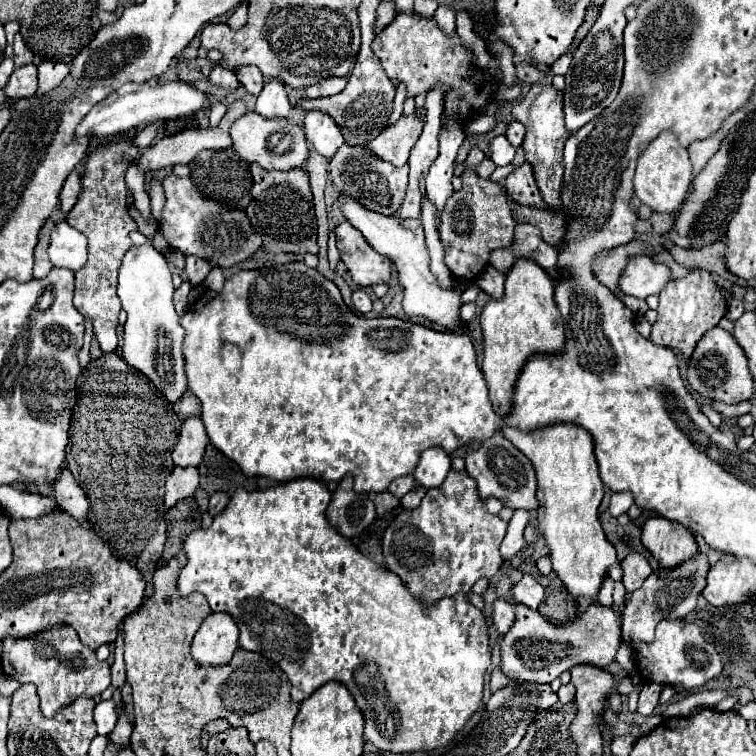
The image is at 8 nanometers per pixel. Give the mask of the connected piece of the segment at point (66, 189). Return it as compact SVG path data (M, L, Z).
M73 170L73 172L69 174L69 178L65 180L63 190L61 190L61 196L59 196L63 214L69 214L69 212L71 212L71 208L77 204L79 194L81 194L81 174L79 174L77 170Z

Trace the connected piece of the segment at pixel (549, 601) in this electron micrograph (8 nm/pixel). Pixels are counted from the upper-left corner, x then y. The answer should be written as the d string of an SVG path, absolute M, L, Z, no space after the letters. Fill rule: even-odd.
M551 572L549 576L539 576L537 580L545 586L545 600L539 606L538 611L553 624L567 624L575 618L577 602L567 596L565 586L559 582L559 578Z

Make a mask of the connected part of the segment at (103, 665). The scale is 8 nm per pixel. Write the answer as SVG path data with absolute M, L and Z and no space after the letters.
M61 626L49 632L41 632L41 636L13 640L3 640L3 656L1 656L3 672L9 678L23 682L31 682L37 686L37 694L41 698L41 712L45 716L55 716L59 708L69 706L73 700L85 696L95 698L111 684L111 666L107 662L99 662L95 652L81 644L73 628Z

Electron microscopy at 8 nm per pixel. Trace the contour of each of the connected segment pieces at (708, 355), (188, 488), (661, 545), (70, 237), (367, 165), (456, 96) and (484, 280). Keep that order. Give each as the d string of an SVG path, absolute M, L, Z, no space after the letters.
M715 326L709 332L705 332L705 336L697 344L687 368L689 368L687 378L689 378L691 388L705 398L721 400L727 404L737 404L741 400L749 400L751 394L755 392L755 384L747 370L747 358L743 354L741 346L733 338L733 334L723 330L721 326Z
M173 468L173 472L168 474L166 479L163 498L165 509L175 506L183 498L189 498L199 486L197 468Z
M653 516L643 524L641 540L661 568L675 568L699 554L693 534L679 522L661 516Z
M67 220L55 222L49 242L49 260L53 266L79 270L87 262L87 238L71 228Z
M343 144L333 158L329 160L329 174L335 190L341 196L353 196L353 200L361 200L361 206L377 212L377 214L393 214L399 210L401 200L405 196L408 185L409 166L393 168L393 164L385 164L385 160L377 160L377 156L369 156L369 148Z
M399 14L399 16L395 16L395 20L383 32L379 32L375 36L371 48L373 48L375 56L381 60L381 66L385 70L385 74L389 76L389 80L395 86L399 82L407 84L407 96L417 96L421 92L427 92L437 82L441 82L443 88L445 88L445 110L455 110L461 124L467 124L471 118L479 116L479 110L487 104L489 94L493 90L489 74L487 72L477 72L471 50L461 44L457 34L451 36L451 38L447 34L443 34L433 18L421 18L421 16L415 16L415 14L411 14L411 16L409 14Z
M491 264L485 266L485 272L475 280L475 284L487 292L491 298L501 298L503 296L503 282L505 282L505 274L497 272Z

